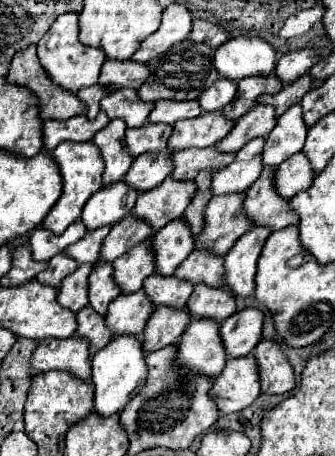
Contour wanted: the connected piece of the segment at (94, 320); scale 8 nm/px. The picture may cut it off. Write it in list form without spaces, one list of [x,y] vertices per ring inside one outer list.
[[[85,306],[83,310],[77,312],[77,322],[79,322],[77,334],[91,340],[91,346],[89,346],[91,358],[93,358],[95,352],[99,352],[107,342],[111,342],[113,334],[111,334],[111,330],[107,330],[107,326],[105,326],[105,322],[103,322],[103,316],[101,316],[101,314],[95,314],[95,310],[91,310],[89,306]]]

